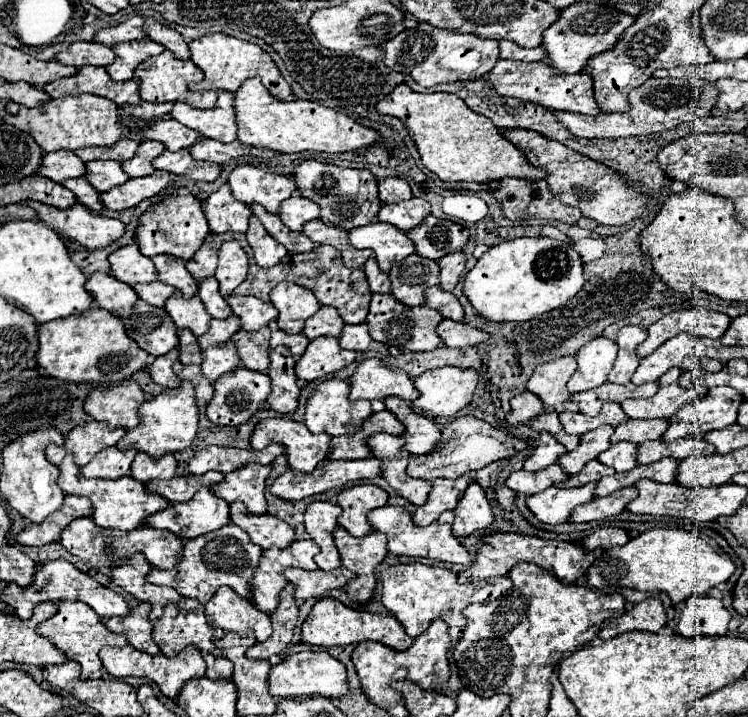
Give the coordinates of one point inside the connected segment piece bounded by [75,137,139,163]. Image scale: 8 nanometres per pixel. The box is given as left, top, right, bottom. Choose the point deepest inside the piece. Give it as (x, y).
(124, 149)

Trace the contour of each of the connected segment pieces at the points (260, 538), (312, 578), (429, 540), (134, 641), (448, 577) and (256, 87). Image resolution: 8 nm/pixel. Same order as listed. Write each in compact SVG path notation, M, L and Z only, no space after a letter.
M235 501L231 507L231 521L251 535L251 541L263 549L279 547L285 549L295 541L295 529L275 515L253 515L241 501Z
M345 567L331 573L325 573L321 569L287 569L285 577L295 585L295 601L303 603L307 599L321 599L325 593L333 589L345 589L345 585L349 583L349 579L355 577L355 573Z
M379 507L369 511L369 523L375 531L387 535L387 547L393 555L407 555L407 557L429 557L433 561L449 561L449 563L471 563L469 551L463 547L461 539L453 535L453 511L445 511L439 519L435 519L427 527L417 527L413 523L411 513L405 507Z
M139 603L135 609L131 609L127 617L111 617L107 621L107 629L111 629L113 633L123 633L135 649L149 655L159 655L161 649L151 639L153 625L149 623L149 613L149 603Z
M409 563L409 565L393 565L381 571L381 585L383 585L383 605L403 623L405 631L411 637L421 635L433 619L443 619L449 627L459 625L465 627L467 619L463 617L463 609L469 603L483 603L483 601L495 601L503 593L507 593L513 583L509 577L495 577L479 587L471 585L459 585L457 575L445 567L439 565L425 565L425 563Z
M257 77L247 79L241 85L241 91L235 93L235 111L237 111L237 127L239 127L237 139L257 149L273 149L277 153L301 153L301 151L345 153L381 141L379 131L357 123L339 111L323 107L317 101L275 99Z

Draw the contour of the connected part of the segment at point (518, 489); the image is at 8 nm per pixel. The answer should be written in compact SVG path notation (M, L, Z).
M555 463L553 467L547 467L545 471L537 471L537 473L529 473L525 469L513 471L505 485L513 489L515 493L523 493L529 497L529 495L545 491L551 485L563 483L565 479L569 479L569 475L559 467L559 463Z

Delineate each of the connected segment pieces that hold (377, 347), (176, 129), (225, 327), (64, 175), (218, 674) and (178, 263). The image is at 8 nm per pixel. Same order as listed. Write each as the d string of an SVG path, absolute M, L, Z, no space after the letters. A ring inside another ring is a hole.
M357 323L357 325L345 325L343 333L339 337L339 343L343 349L353 349L353 351L377 351L387 355L387 347L383 343L377 343L371 339L371 335L367 333L367 325L365 323Z
M163 119L141 129L141 137L161 141L169 151L179 151L179 149L187 149L193 143L197 143L201 139L201 133L189 127L183 127L175 119Z
M231 315L231 317L225 319L225 321L211 319L209 331L199 337L199 347L201 347L201 349L207 349L207 347L225 345L225 343L231 341L231 337L241 329L239 321L241 321L241 319L237 319L237 315Z
M59 149L59 151L47 153L43 157L39 175L45 175L57 183L65 183L67 179L83 177L85 175L85 163L73 151Z
M205 655L205 663L207 663L207 677L211 681L219 681L219 679L231 679L233 675L233 663L225 657L213 657L213 655Z
M155 255L153 263L157 267L159 273L159 281L173 285L175 289L179 289L183 293L183 297L193 297L197 295L197 281L191 277L191 273L187 271L185 263L173 255Z

